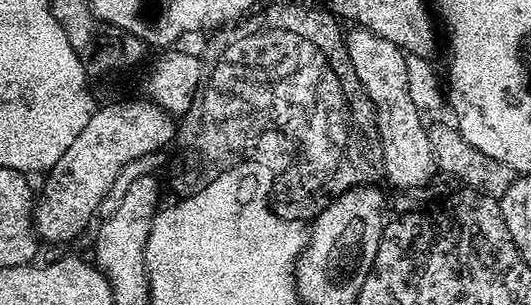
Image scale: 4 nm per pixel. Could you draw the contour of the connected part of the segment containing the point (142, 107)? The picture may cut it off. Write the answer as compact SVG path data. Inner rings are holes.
M143 97L100 104L61 159L44 176L41 195L38 194L32 210L36 236L51 243L75 238L94 215L123 164L145 157L174 140L175 127L171 121L159 105Z

